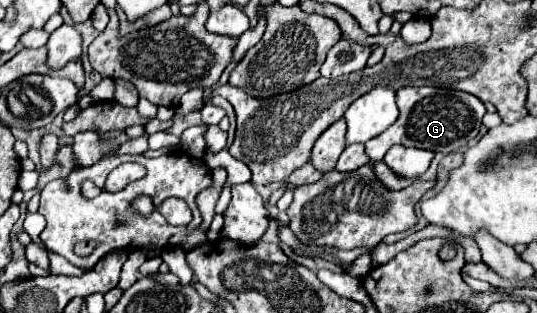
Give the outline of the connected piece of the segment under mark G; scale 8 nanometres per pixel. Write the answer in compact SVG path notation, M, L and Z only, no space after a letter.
M399 88L397 90L397 108L399 118L395 124L391 124L379 138L373 138L365 144L365 152L373 162L383 160L385 152L395 146L413 146L423 150L435 150L435 152L457 152L467 146L469 140L473 140L479 134L481 118L485 114L483 102L467 92L461 90L445 90L445 88Z

